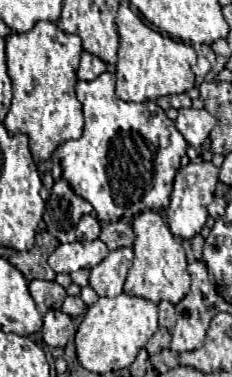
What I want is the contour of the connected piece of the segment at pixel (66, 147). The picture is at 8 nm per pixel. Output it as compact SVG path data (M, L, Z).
M103 72L93 81L78 80L75 86L77 100L83 104L85 128L79 140L63 142L57 152L61 158L63 178L75 190L77 196L87 200L101 222L115 222L121 218L131 218L143 210L161 210L169 206L173 192L173 178L179 172L179 160L187 150L187 142L175 128L173 120L151 100L135 104L123 102L115 94L115 74Z

